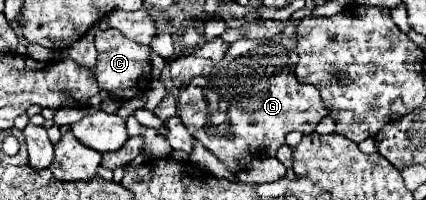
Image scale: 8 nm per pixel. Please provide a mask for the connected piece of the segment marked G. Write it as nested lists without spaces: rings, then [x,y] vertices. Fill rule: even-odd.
[[[296,27],[294,31],[284,29],[272,39],[242,39],[238,43],[254,43],[254,55],[236,59],[270,59],[270,65],[250,65],[248,61],[230,67],[216,65],[208,77],[194,77],[188,89],[180,89],[178,99],[184,127],[232,173],[244,169],[252,159],[268,155],[272,149],[276,155],[288,133],[300,131],[308,135],[328,115],[320,93],[296,81]]]

